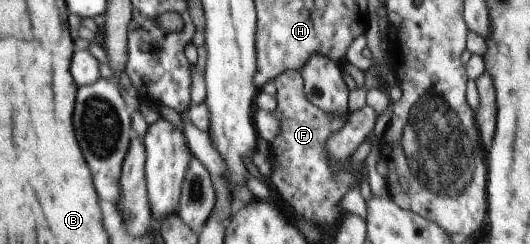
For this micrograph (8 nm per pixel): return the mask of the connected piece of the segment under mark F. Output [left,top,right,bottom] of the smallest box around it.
[266,70,364,227]

